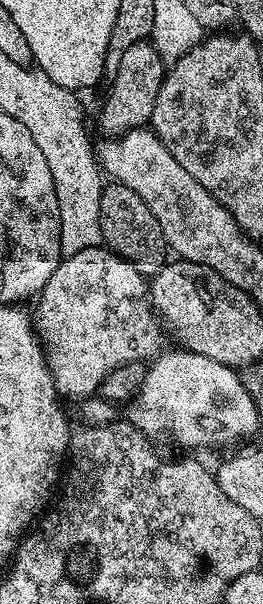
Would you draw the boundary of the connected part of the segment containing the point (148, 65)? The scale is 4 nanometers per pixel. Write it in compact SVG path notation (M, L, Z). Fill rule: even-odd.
M143 42L128 46L120 58L120 66L114 73L110 84L110 93L102 104L102 128L111 137L120 137L130 129L140 128L150 123L150 115L156 106L156 94L164 75L164 61L153 43Z

